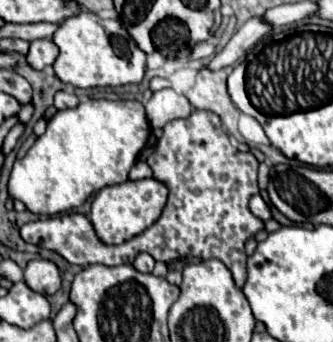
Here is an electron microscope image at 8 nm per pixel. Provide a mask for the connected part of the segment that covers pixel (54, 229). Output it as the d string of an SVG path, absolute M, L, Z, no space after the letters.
M194 109L188 119L174 119L172 123L164 125L164 133L158 139L154 153L148 157L148 165L154 165L154 177L160 179L170 187L168 203L154 223L154 231L142 231L140 237L132 237L120 245L106 245L98 237L74 237L74 235L62 235L62 215L48 217L40 221L26 223L20 229L20 235L26 243L46 247L62 255L72 265L122 265L122 263L134 263L134 259L140 253L150 253L156 261L162 261L166 265L174 265L176 261L186 261L190 257L198 259L220 259L234 275L234 281L238 287L244 287L246 279L246 251L244 245L250 237L254 237L258 231L264 229L264 223L252 215L248 201L254 193L260 191L258 187L258 161L252 153L242 153L236 147L230 145L228 135L222 129L222 121L212 111L198 111Z

